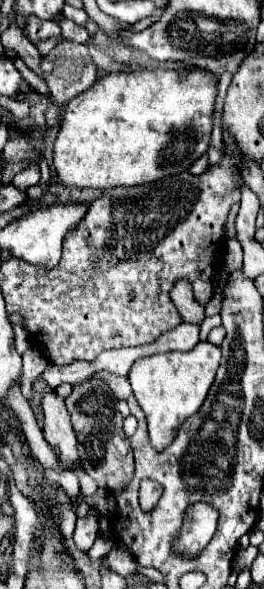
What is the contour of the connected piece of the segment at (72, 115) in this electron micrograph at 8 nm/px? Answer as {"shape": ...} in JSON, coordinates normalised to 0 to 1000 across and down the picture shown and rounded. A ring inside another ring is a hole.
{"shape":[[[500,119],[432,122],[364,136],[348,149],[265,170],[205,241],[205,292],[235,316],[417,323],[447,316],[538,316],[629,302],[636,295],[705,292],[780,255],[803,224],[803,194],[826,132],[811,126],[652,122],[652,119]]]}

